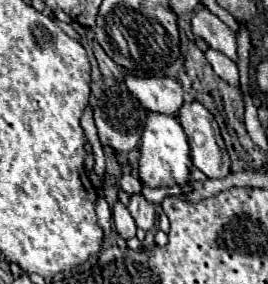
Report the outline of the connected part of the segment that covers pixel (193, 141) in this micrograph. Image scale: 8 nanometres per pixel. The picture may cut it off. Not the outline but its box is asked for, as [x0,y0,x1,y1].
[178,102,231,178]

